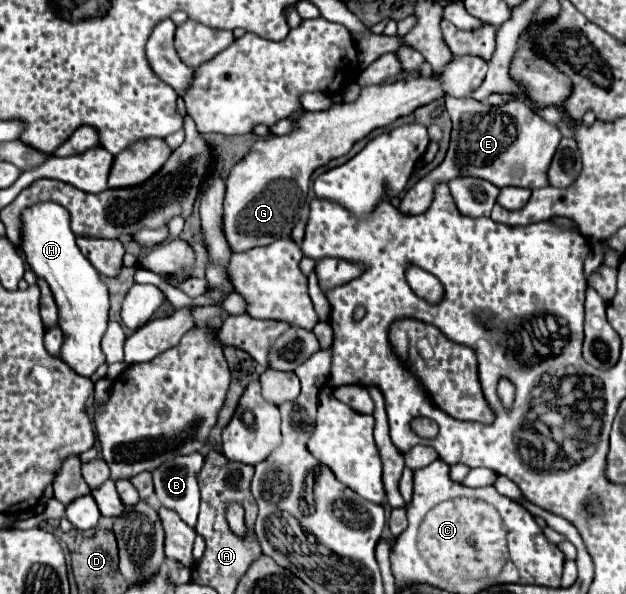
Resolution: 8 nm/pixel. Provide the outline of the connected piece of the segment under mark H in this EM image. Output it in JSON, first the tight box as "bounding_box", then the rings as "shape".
{"bounding_box":[22,202,108,378],"shape":[[[44,202],[26,208],[24,216],[24,246],[22,252],[38,278],[44,278],[54,294],[60,310],[60,328],[64,332],[64,348],[60,358],[80,376],[90,378],[102,364],[104,354],[100,350],[102,336],[108,324],[108,288],[100,280],[100,274],[86,260],[76,244],[76,236],[70,230],[70,212],[60,204]]]}

